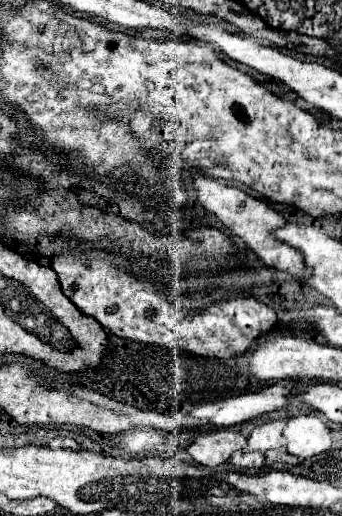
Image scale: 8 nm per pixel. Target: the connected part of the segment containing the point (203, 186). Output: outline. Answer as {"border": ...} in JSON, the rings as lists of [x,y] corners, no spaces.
{"border":[[[196,173],[196,175],[194,175],[194,191],[196,191],[196,197],[198,197],[200,205],[202,205],[206,211],[214,213],[216,219],[218,219],[232,235],[240,237],[268,267],[286,271],[286,273],[290,273],[290,275],[296,277],[296,279],[300,279],[300,277],[306,273],[306,269],[304,269],[304,265],[302,265],[302,255],[300,255],[296,249],[288,247],[286,243],[274,239],[274,237],[268,233],[270,229],[282,227],[282,225],[286,223],[286,219],[284,219],[280,213],[276,213],[272,207],[268,207],[268,205],[262,203],[260,199],[256,199],[256,197],[252,197],[252,195],[236,189],[236,187],[230,187],[230,185],[226,185],[226,183],[216,181],[216,179],[204,177],[202,173]]]}

